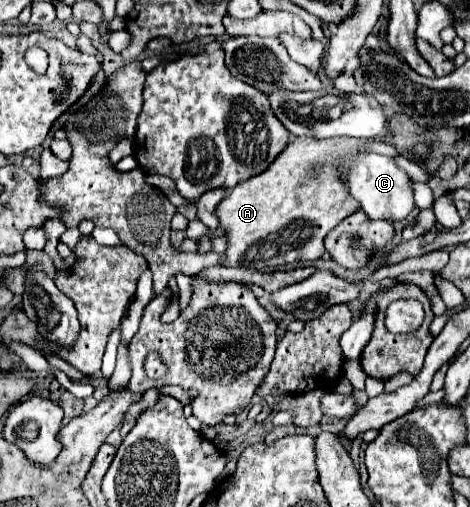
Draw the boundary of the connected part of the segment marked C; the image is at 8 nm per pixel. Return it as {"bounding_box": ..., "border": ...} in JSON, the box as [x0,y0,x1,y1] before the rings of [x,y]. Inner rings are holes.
{"bounding_box":[347,154,415,220],"border":[[[361,154],[357,158],[351,158],[351,162],[347,162],[351,166],[349,172],[349,190],[351,196],[357,198],[361,202],[361,210],[373,218],[373,220],[403,220],[407,218],[413,210],[415,210],[415,198],[413,198],[413,188],[411,188],[411,178],[407,172],[403,172],[393,158],[381,156],[381,154]]]}

